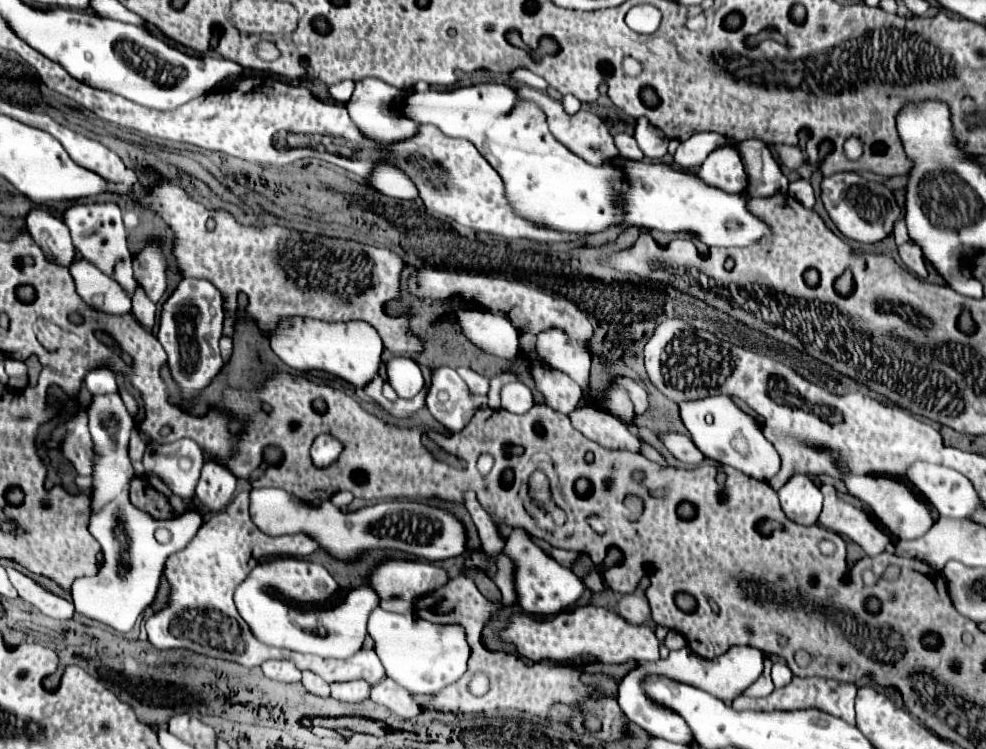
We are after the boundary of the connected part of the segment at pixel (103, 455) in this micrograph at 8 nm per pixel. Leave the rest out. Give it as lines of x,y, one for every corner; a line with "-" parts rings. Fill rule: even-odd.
118,393
94,395
90,405
86,407
86,413
96,451
90,533
102,547
104,565
100,567
98,575
74,581
72,599
80,615
100,621
116,629
118,633
128,633
132,631
140,613
154,601
166,559
172,553
182,551
192,541
192,537
202,525
202,515
186,513
178,519
158,521
146,515
144,511
138,511
128,499
128,483
134,477
134,469
128,457
128,439
134,419
130,417
-
118,523
124,525
124,535
130,539
128,549
122,549
120,539
114,533
-
122,569
126,569
126,573
120,573

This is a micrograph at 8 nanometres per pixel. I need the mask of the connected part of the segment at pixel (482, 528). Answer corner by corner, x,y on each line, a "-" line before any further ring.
468,491
464,495
465,507
469,511
481,540
481,549
489,557
488,575
496,572
495,556
502,551
505,540
501,538
496,526
491,521
489,515
481,507
476,494

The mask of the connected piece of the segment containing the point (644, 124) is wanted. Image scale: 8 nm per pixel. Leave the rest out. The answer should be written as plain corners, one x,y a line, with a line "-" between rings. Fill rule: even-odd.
646,117
635,120
634,137
646,157
658,159
658,157
666,155
666,149
668,149
666,135
658,127
654,127

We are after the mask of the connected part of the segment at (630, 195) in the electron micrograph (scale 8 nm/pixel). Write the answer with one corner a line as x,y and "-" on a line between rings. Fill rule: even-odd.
624,157
610,159
610,163
628,169
634,185
628,185
624,195
626,203
626,225
638,225
646,229
658,229
662,233
692,233
700,243
708,247
748,247
770,235
770,227
762,223
756,215
744,209
746,201
752,197
746,195
728,195
718,189
710,189
696,179
696,175
686,171
676,171
664,163
640,163
-
720,219
730,219
724,223

